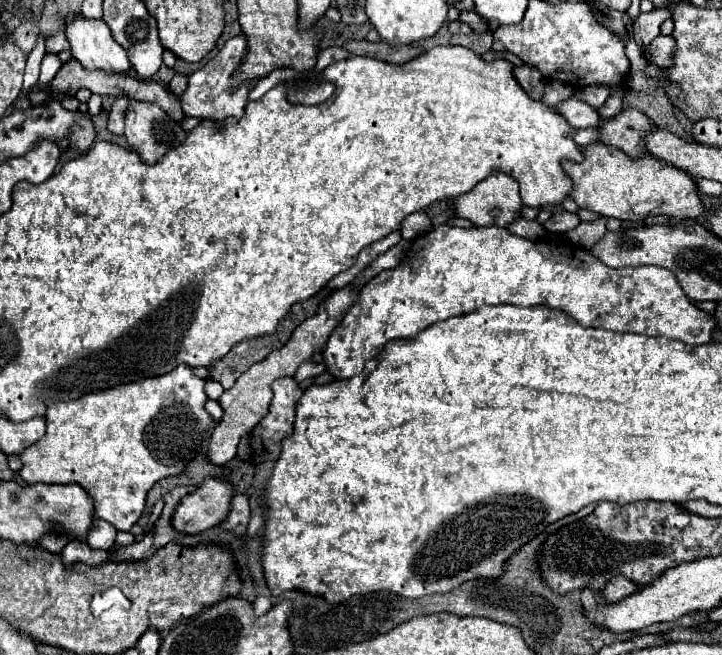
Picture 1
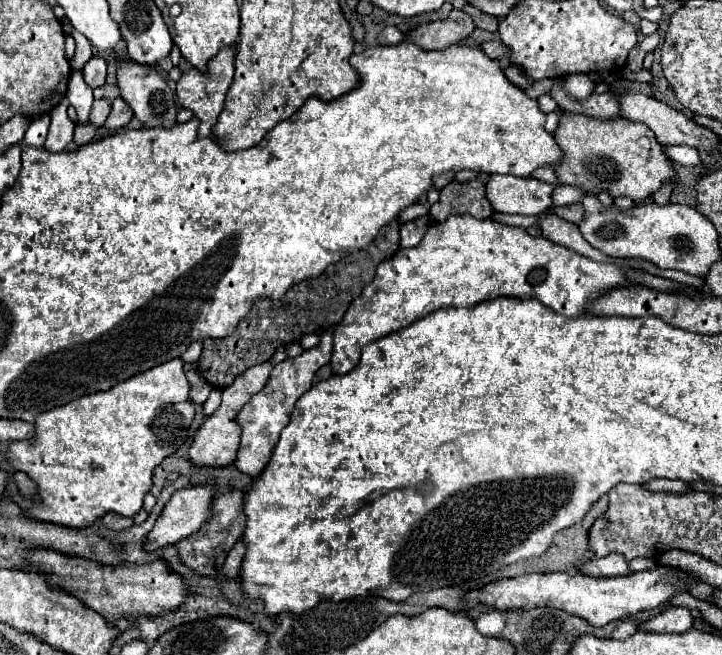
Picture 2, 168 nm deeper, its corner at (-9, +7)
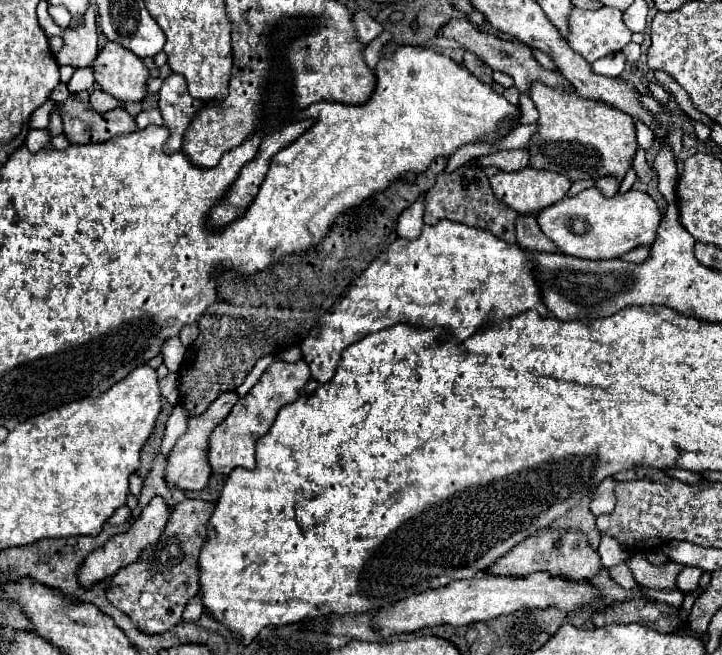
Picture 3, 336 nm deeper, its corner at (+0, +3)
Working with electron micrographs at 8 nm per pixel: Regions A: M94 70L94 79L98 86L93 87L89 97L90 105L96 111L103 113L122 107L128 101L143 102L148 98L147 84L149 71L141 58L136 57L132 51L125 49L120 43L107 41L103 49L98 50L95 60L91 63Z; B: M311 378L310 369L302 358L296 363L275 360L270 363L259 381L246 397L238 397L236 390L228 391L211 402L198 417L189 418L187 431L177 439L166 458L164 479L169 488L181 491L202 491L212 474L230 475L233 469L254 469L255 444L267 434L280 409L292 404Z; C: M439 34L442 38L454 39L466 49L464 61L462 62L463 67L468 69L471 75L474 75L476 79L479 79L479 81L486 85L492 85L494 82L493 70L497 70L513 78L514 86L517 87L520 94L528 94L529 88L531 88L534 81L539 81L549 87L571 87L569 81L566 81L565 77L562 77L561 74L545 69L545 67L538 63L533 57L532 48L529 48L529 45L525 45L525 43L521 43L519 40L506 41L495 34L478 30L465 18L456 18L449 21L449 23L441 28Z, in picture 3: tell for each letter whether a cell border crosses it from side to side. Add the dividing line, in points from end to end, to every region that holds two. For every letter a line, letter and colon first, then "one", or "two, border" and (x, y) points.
A: two, border (98, 86), (111, 94), (124, 103)
B: two, border (240, 398), (208, 435), (205, 458), (212, 473)
C: two, border (466, 51), (472, 52), (492, 70)

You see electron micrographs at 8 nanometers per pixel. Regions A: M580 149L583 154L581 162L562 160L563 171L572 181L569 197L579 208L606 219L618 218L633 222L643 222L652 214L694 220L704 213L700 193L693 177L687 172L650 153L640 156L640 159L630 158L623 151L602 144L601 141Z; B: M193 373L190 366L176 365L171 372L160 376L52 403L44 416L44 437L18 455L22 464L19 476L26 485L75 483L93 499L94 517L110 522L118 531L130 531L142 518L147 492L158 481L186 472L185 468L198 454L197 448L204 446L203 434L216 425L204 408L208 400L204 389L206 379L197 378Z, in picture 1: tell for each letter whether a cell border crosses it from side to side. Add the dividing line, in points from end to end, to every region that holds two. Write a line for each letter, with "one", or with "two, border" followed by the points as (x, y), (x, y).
A: one
B: one

